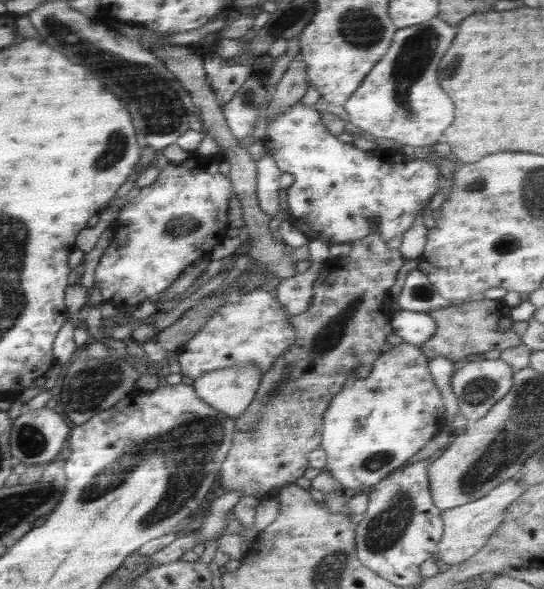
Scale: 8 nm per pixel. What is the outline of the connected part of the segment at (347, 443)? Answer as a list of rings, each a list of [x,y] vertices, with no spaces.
[[[402,342],[393,346],[391,350],[383,352],[374,362],[369,372],[369,375],[364,378],[359,378],[353,381],[353,387],[349,389],[359,389],[359,391],[340,391],[332,397],[330,405],[326,407],[325,417],[323,417],[323,429],[322,429],[322,440],[320,446],[325,450],[327,454],[326,464],[322,467],[327,469],[329,473],[339,483],[341,483],[344,489],[360,489],[362,487],[371,487],[377,485],[382,479],[385,479],[394,469],[404,465],[410,457],[413,457],[420,449],[423,449],[428,444],[430,439],[433,439],[447,426],[446,421],[446,407],[442,400],[442,395],[435,385],[433,376],[429,371],[429,358],[418,348],[416,345]]]

